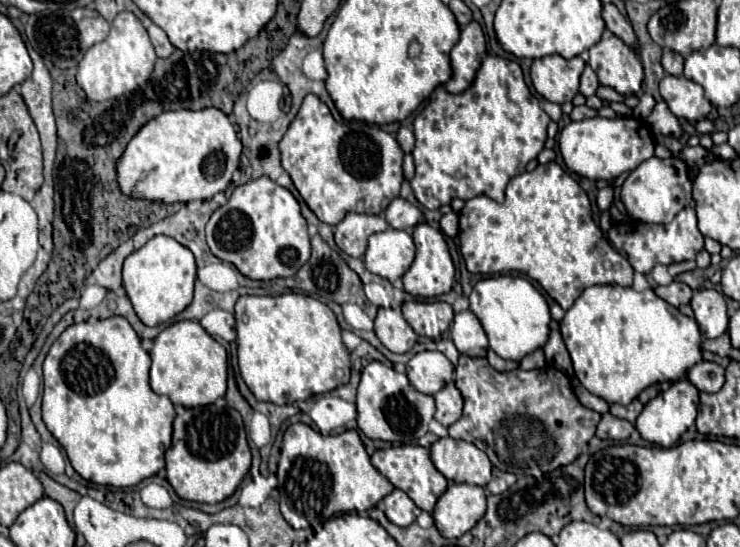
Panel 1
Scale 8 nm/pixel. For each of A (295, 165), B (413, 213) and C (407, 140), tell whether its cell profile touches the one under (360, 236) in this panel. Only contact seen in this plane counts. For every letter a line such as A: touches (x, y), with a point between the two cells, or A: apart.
A: touches (358, 212)
B: touches (386, 220)
C: apart

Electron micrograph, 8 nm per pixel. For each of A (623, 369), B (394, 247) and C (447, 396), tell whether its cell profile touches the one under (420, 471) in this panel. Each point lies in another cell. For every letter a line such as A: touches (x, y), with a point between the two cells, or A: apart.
A: apart
B: apart
C: apart

